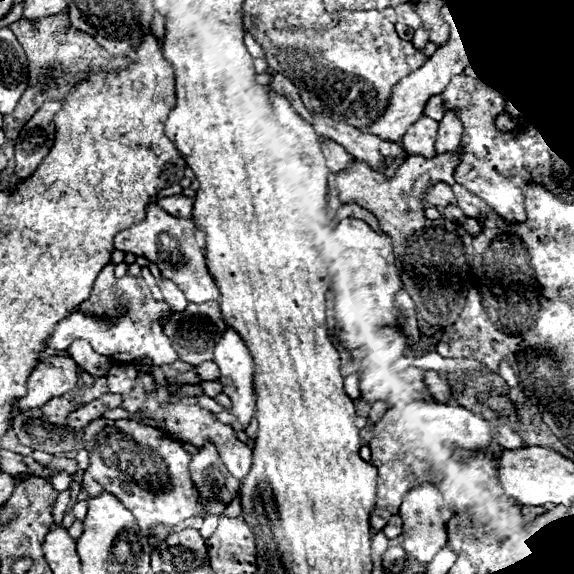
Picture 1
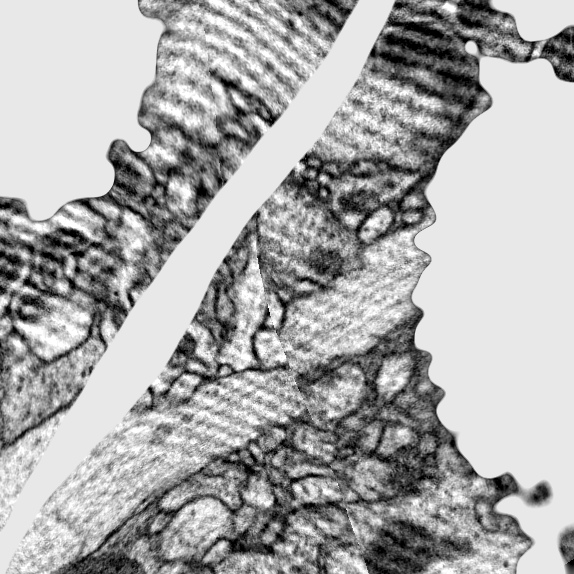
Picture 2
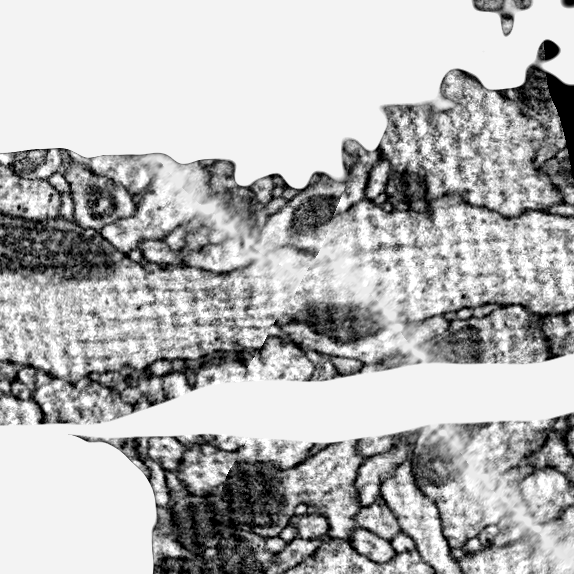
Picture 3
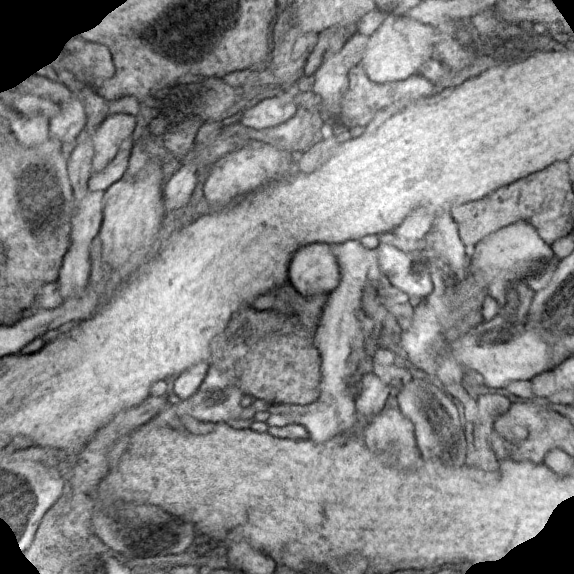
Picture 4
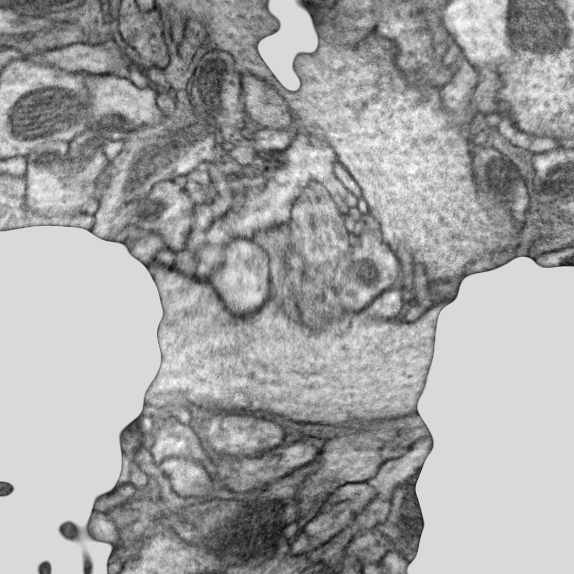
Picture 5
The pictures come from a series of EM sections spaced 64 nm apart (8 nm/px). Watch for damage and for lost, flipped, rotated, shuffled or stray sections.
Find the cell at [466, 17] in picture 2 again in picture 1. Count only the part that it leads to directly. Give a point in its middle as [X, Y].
[2, 59]

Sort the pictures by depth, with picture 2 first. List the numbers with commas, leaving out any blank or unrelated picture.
2, 4, 5, 1, 3

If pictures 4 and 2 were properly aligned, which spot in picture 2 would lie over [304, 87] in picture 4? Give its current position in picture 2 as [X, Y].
[284, 503]

